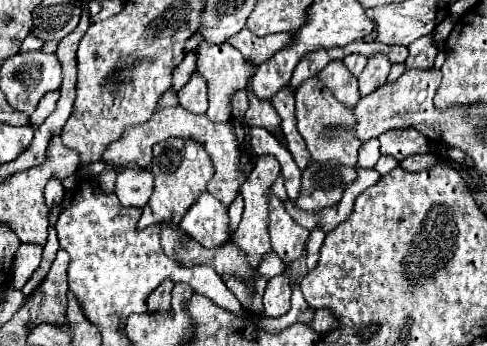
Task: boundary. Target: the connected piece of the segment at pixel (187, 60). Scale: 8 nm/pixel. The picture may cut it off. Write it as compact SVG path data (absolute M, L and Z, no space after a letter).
M185 53L185 57L183 57L183 61L175 67L175 71L173 71L173 85L171 85L171 91L179 91L187 81L189 81L189 77L191 77L191 73L195 71L195 57L191 57L191 55L187 55Z

